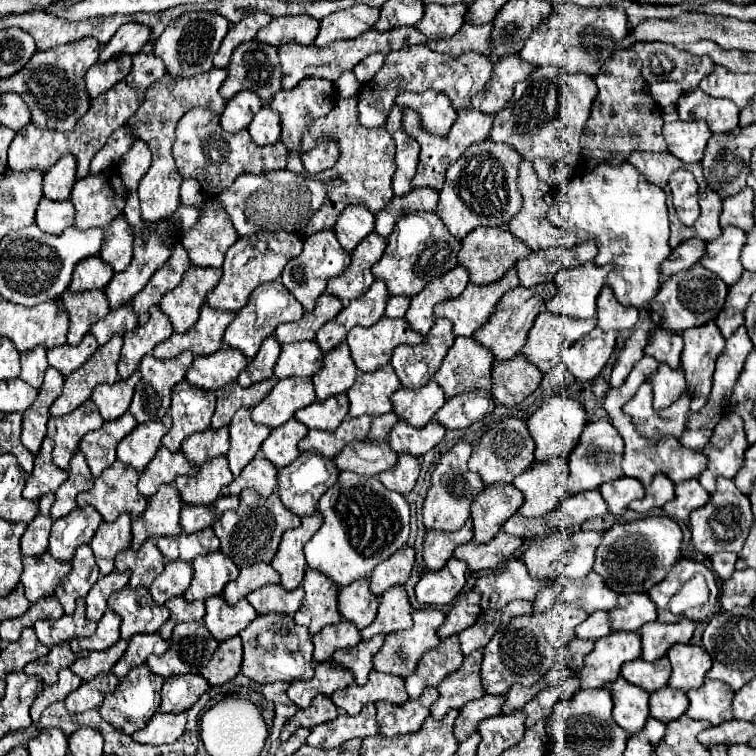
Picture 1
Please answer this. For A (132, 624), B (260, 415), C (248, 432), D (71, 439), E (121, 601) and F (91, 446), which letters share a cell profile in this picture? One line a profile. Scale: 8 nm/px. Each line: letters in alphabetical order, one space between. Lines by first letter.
A E
B
C
D
F

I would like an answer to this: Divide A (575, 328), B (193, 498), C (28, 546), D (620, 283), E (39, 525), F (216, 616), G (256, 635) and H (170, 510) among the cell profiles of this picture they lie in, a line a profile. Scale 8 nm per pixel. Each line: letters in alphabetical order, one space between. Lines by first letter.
A
B
C E
D
F
G
H

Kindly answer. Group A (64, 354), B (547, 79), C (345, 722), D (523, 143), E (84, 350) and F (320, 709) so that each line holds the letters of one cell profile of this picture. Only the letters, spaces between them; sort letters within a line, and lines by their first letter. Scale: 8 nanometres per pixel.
A E
B D
C
F

